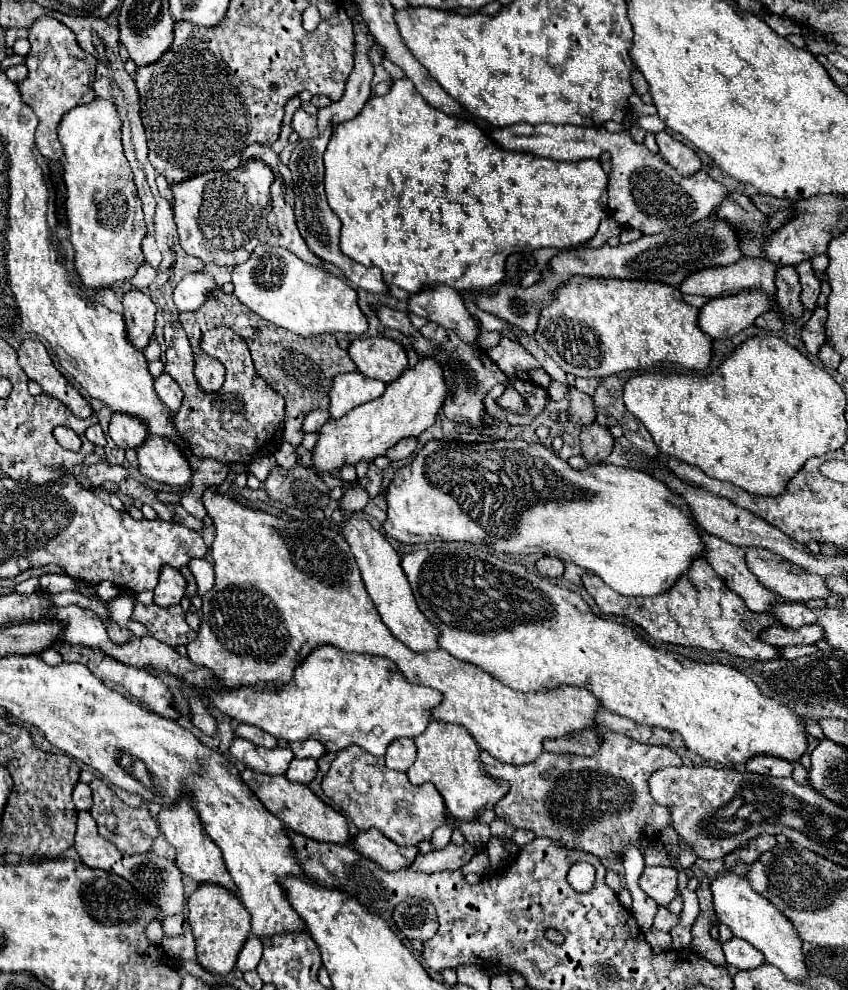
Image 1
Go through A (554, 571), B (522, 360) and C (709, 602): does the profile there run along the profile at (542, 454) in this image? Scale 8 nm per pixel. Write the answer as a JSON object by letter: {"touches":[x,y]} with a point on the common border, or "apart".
{"A":{"touches":[555,557]},"B":"apart","C":{"touches":[640,596]}}

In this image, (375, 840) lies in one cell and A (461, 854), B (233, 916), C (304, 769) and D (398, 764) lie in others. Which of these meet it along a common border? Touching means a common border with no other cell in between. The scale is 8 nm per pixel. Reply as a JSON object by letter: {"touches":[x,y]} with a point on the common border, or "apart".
{"A":{"touches":[413,860]},"B":"apart","C":"apart","D":"apart"}

